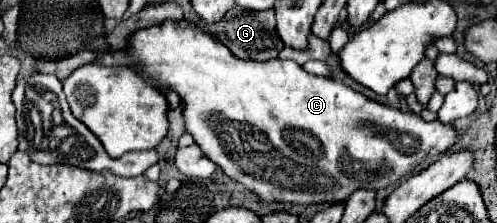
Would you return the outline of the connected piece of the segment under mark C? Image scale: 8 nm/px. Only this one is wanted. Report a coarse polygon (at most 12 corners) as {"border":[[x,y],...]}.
{"border":[[191,21],[127,37],[263,201],[385,189],[455,143]]}

